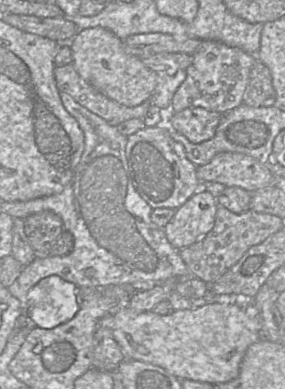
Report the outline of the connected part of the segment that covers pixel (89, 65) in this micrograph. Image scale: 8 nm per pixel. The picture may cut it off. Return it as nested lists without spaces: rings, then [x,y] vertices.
[[[100,27],[80,30],[69,43],[74,69],[100,93],[128,107],[150,100],[157,83],[156,72],[145,66],[137,56],[128,54],[123,41],[111,31]]]

